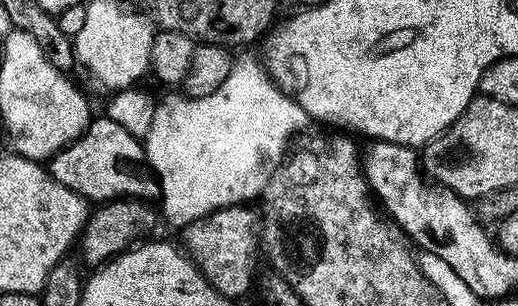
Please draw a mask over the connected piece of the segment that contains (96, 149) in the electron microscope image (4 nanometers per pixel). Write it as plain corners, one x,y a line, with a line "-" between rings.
101,115
97,121
96,118
89,120
82,136
55,153
47,162
46,168
55,181
62,183
62,187
70,187
70,191
89,203
121,199
139,199
152,203
160,197
159,181
147,172
136,173
132,166
132,160
136,153
138,157
141,149
141,138
131,134
107,115

